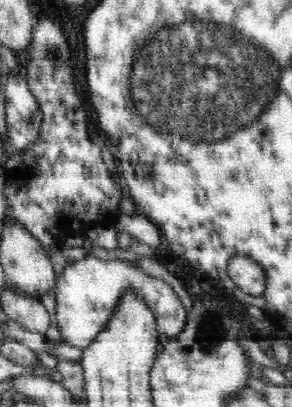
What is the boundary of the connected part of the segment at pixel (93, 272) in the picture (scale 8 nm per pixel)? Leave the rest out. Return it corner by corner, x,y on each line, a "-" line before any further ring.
86,256
71,265
67,264
57,279
55,321
63,336
63,342
82,350
91,345
112,319
124,297
123,292
130,290
137,292
137,298
141,298
143,304
153,312
157,320
157,330
163,338
177,336
185,329
187,310
169,283
157,277
149,277
140,267
133,267
121,259
105,260

